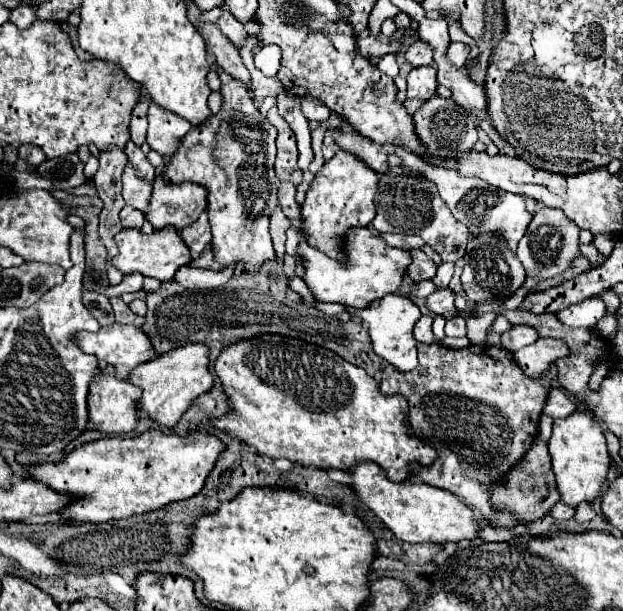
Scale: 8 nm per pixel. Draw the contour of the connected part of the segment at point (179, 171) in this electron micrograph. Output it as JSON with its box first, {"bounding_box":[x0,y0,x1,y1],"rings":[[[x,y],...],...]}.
{"bounding_box":[163,69,277,273],"rings":[[[217,69],[217,73],[223,83],[223,107],[205,121],[205,125],[191,129],[181,139],[179,149],[165,159],[167,169],[163,171],[163,181],[191,181],[205,187],[215,261],[225,267],[243,263],[245,271],[257,273],[263,261],[275,259],[269,235],[269,215],[277,207],[277,177],[273,167],[277,155],[277,129],[259,113],[241,81],[221,69]]]}

